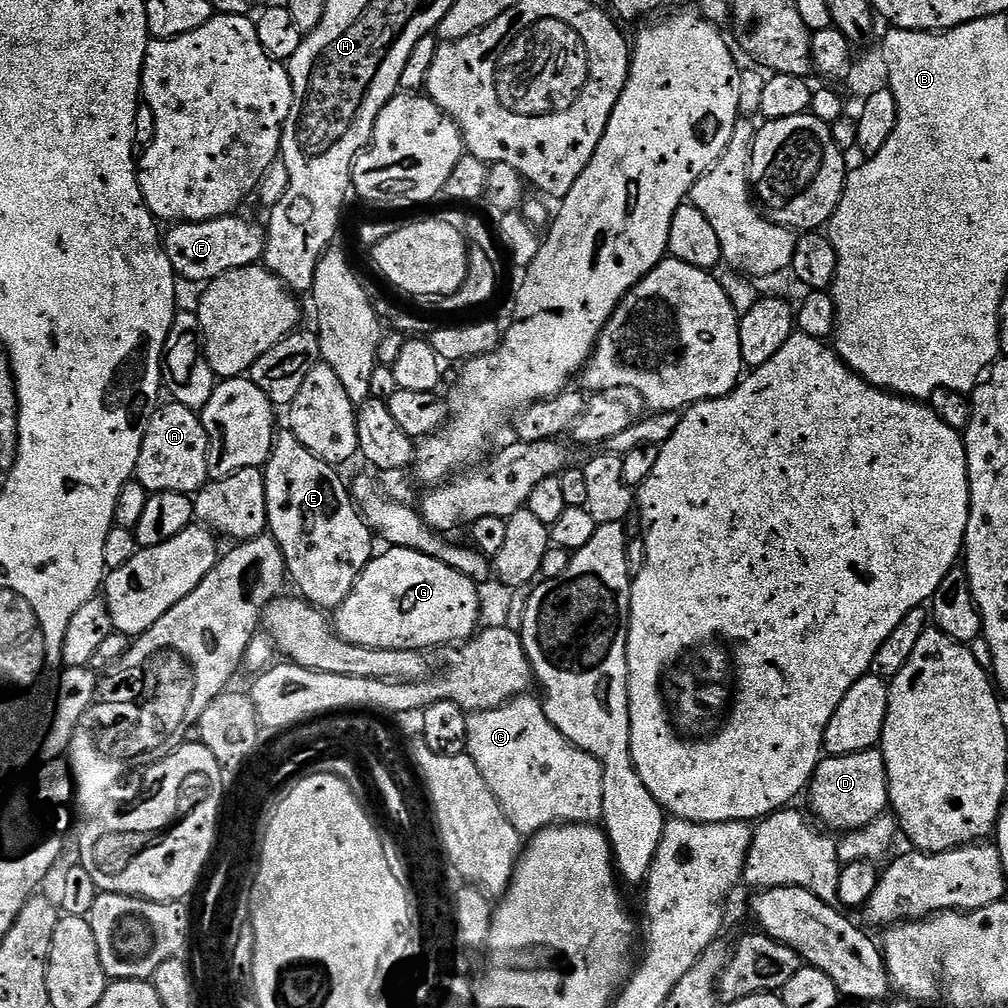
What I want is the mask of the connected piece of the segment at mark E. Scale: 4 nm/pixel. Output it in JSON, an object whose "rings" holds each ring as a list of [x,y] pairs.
{"rings":[[[287,430],[277,435],[272,457],[262,471],[266,482],[267,531],[282,550],[287,579],[296,583],[295,591],[316,609],[340,608],[342,602],[346,602],[354,582],[374,555],[374,533],[360,515],[349,485],[340,481],[336,473],[339,471],[333,465],[322,462],[322,458],[314,458],[314,454],[310,454],[310,450],[306,450],[302,442],[298,442],[298,438],[294,438],[294,434]]]}

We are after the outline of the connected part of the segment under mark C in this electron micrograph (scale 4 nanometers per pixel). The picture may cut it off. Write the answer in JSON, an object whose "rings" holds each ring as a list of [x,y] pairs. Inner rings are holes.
{"rings":[[[532,694],[516,697],[509,704],[494,710],[474,712],[468,718],[467,755],[478,766],[486,786],[494,794],[498,806],[506,814],[510,826],[521,837],[531,837],[533,832],[551,825],[590,824],[600,820],[602,814],[602,766],[590,754],[571,744],[546,718],[544,705]]]}

